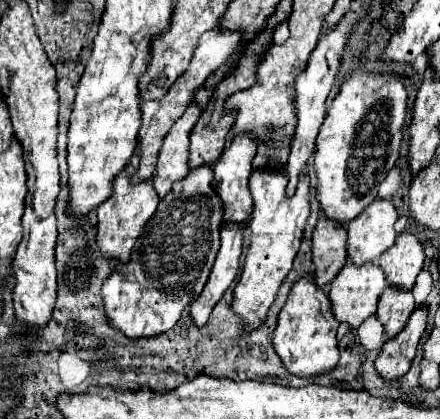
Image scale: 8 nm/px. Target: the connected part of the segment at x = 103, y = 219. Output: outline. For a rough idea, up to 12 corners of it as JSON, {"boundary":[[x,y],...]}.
{"boundary":[[138,153],[98,207],[102,257],[128,261],[158,207],[152,181],[132,185]]}

